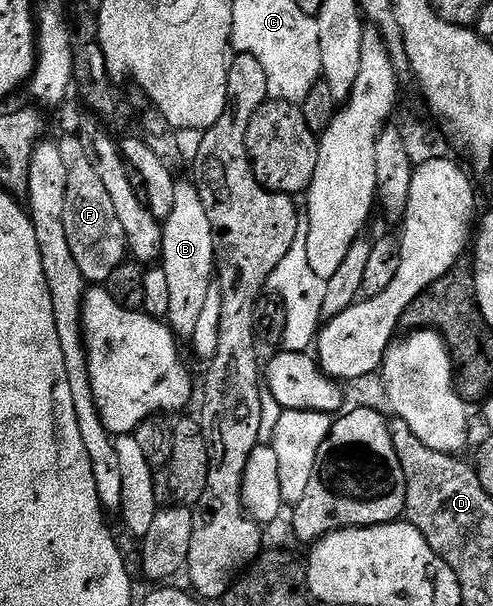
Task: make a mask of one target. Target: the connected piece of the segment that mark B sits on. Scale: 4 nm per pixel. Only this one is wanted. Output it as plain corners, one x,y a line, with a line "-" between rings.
189,181
178,182
175,189
175,205
171,205
171,213
163,220
163,241
159,260
163,273
167,273
167,285
171,289
171,309
167,316
167,326
178,340
192,340
195,325
198,324
203,304
206,303
207,293
215,287
216,258
211,221
207,221
207,209
203,209
203,201
199,197
196,186

